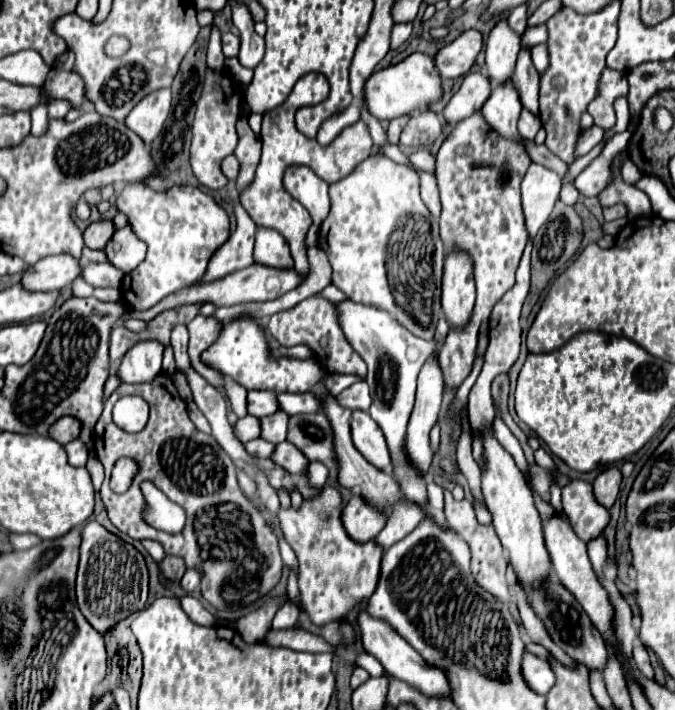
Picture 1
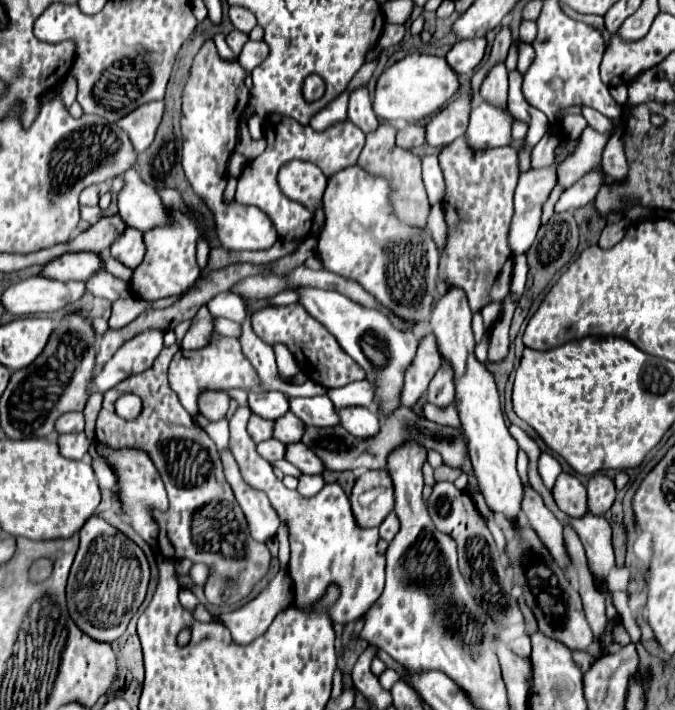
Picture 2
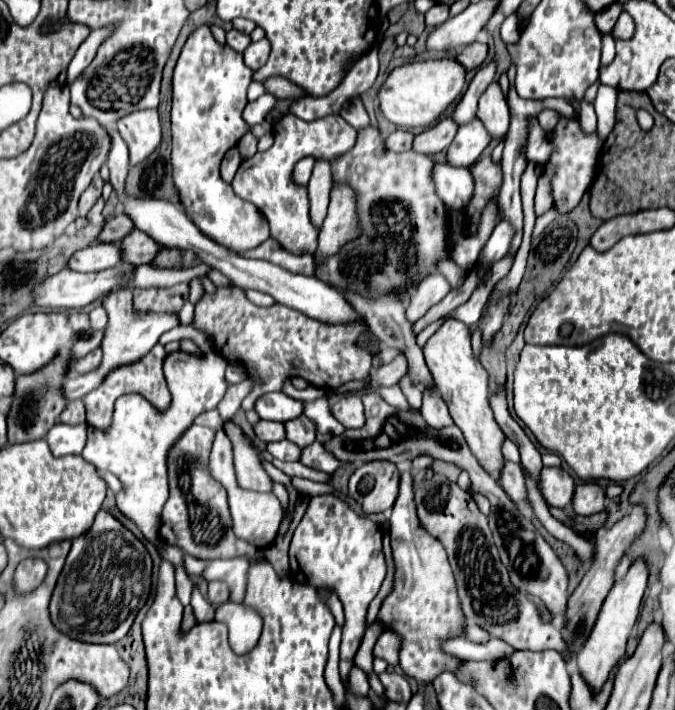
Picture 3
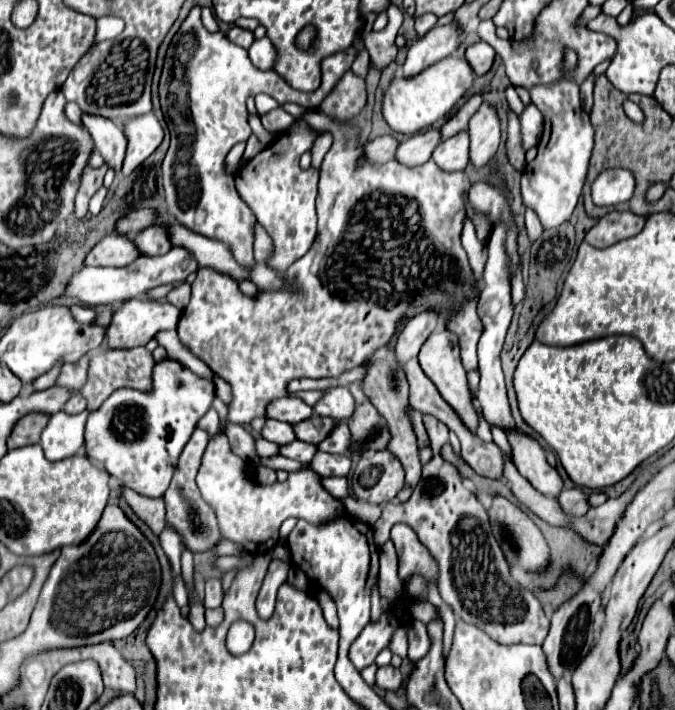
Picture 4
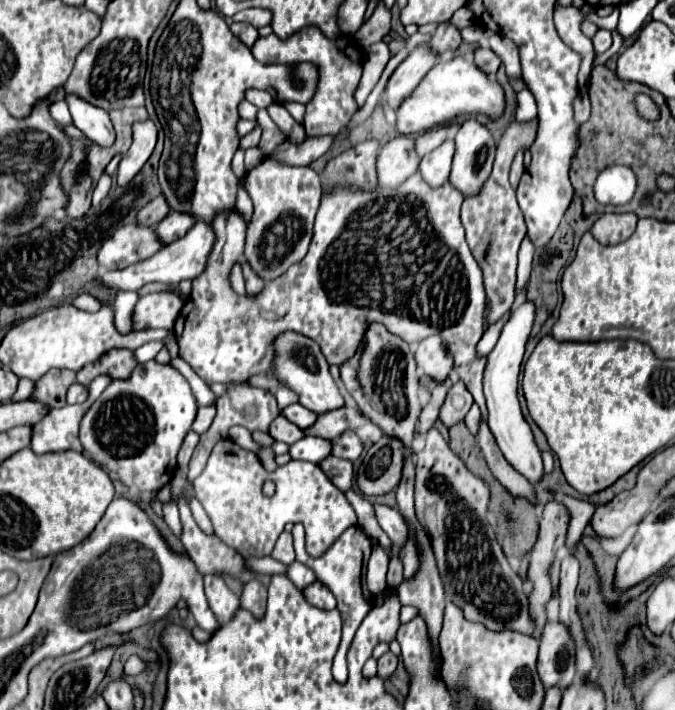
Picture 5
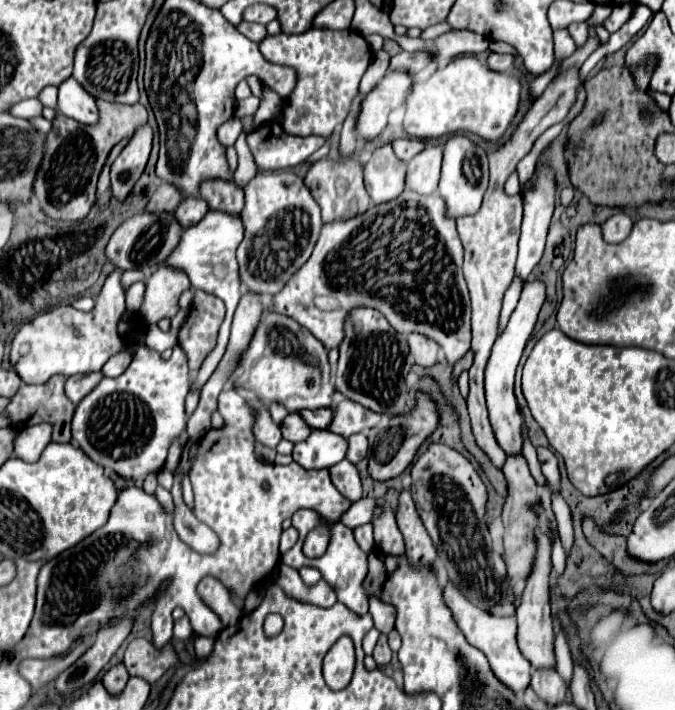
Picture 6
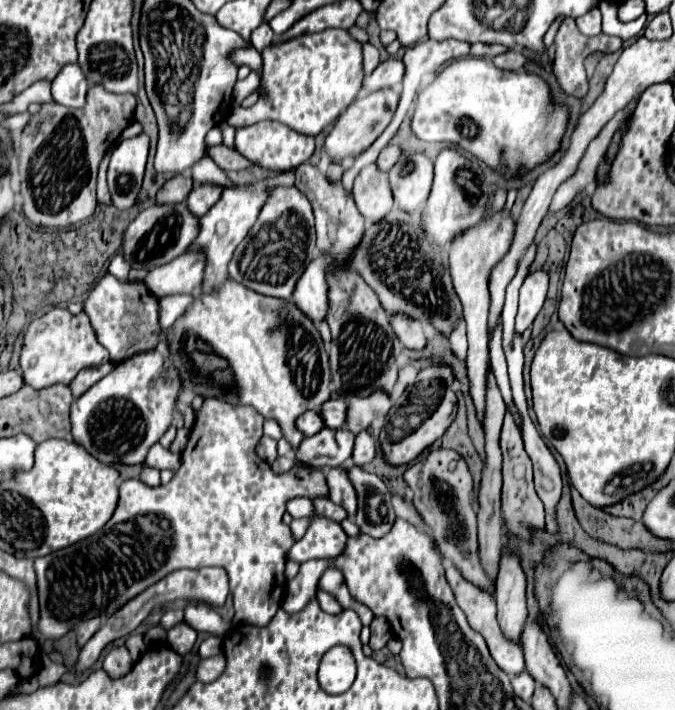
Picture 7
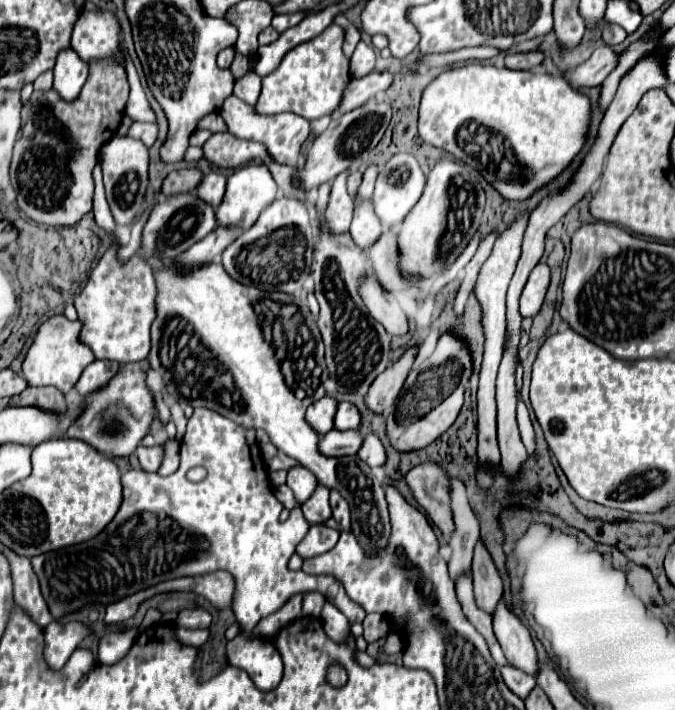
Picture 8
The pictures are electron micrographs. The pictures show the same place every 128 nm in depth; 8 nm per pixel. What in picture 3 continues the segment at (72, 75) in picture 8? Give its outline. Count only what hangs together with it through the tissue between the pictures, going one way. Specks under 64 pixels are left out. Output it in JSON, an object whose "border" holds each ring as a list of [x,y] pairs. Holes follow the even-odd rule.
{"border":[[[108,130],[108,136],[110,136],[110,152],[108,152],[106,164],[110,168],[110,184],[118,192],[118,198],[124,204],[124,212],[132,218],[132,222],[138,230],[150,234],[162,246],[194,252],[200,258],[200,262],[204,262],[206,266],[210,266],[214,270],[220,270],[228,280],[232,280],[232,284],[240,286],[242,290],[248,290],[248,288],[260,290],[264,294],[270,294],[278,304],[300,310],[300,312],[304,312],[312,318],[318,318],[318,320],[324,320],[324,322],[346,322],[346,320],[354,320],[358,316],[354,312],[354,308],[334,288],[320,282],[316,276],[294,274],[294,272],[280,268],[280,266],[266,262],[266,260],[242,258],[234,250],[228,250],[228,248],[216,244],[214,240],[204,236],[192,224],[192,220],[184,214],[184,210],[178,204],[172,204],[168,200],[158,200],[158,198],[130,198],[130,196],[126,196],[124,194],[124,180],[126,180],[126,174],[128,174],[128,148],[126,148],[124,140],[120,138],[118,130]]]}

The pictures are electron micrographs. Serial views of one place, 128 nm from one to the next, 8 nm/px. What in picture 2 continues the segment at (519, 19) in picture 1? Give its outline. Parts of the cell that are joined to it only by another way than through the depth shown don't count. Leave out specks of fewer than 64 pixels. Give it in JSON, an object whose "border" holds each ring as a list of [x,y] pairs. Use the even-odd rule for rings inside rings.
{"border":[[[502,26],[500,32],[496,34],[496,40],[494,40],[494,46],[492,46],[492,52],[488,56],[488,60],[476,70],[476,74],[472,76],[472,84],[470,84],[470,92],[474,92],[474,96],[478,96],[478,90],[484,82],[484,78],[488,76],[488,72],[506,60],[506,54],[508,54],[508,48],[512,46],[512,36],[510,36],[510,30],[508,26]]]}

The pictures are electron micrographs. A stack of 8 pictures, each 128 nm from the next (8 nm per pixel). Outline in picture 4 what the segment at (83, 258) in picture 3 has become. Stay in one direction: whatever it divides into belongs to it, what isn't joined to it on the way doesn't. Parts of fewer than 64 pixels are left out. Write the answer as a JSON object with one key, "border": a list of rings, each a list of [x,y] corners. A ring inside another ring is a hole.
{"border":[[[112,234],[100,240],[86,258],[86,266],[128,266],[140,256],[140,250],[132,240],[122,234]]]}

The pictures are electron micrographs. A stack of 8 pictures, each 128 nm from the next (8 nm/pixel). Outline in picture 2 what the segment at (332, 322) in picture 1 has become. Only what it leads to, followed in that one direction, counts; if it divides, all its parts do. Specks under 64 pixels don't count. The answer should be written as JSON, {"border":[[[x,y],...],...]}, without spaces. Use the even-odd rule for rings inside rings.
{"border":[[[298,303],[280,306],[280,308],[256,310],[252,314],[252,330],[268,346],[284,344],[292,352],[294,360],[298,362],[300,372],[324,388],[340,388],[350,382],[366,378],[362,366],[356,364],[356,360],[350,360],[350,356],[340,348],[334,336],[320,322],[308,316]]]}

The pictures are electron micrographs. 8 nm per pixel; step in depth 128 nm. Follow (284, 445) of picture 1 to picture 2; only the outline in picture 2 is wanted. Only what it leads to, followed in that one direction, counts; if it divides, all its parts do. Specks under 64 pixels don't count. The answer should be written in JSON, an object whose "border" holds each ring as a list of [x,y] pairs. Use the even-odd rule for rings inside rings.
{"border":[[[304,442],[288,444],[284,458],[288,462],[292,462],[296,468],[300,468],[304,474],[322,474],[324,472],[324,462]]]}

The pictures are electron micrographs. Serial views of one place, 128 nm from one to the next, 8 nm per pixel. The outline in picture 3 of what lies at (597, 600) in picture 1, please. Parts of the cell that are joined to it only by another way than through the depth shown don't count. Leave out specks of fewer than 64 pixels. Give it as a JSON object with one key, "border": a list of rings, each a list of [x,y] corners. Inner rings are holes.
{"border":[[[504,460],[504,468],[500,470],[498,484],[504,488],[504,492],[506,492],[514,502],[526,500],[524,476],[522,476],[522,470],[520,470],[518,464],[514,464],[514,462],[510,462],[510,460]]]}

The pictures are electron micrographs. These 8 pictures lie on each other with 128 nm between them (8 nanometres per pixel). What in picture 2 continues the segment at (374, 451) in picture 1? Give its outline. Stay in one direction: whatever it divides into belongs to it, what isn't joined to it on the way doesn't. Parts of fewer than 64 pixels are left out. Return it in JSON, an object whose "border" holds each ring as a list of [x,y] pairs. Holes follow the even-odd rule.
{"border":[[[348,406],[338,410],[338,416],[340,416],[340,424],[356,438],[368,438],[380,430],[380,422],[376,414],[370,412],[368,408]]]}

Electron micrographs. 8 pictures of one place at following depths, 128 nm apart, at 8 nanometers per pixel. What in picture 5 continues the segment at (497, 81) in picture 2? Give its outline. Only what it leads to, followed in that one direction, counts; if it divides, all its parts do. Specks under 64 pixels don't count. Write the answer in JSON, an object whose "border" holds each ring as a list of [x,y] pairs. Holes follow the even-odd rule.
{"border":[[[466,120],[456,138],[456,152],[448,182],[462,192],[464,198],[478,196],[490,176],[496,140],[476,120]]]}

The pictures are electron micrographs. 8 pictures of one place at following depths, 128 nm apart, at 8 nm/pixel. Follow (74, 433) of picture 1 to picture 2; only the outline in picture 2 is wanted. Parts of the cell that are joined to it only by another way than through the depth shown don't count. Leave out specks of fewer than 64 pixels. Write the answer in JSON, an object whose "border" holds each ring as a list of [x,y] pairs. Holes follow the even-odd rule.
{"border":[[[68,412],[56,420],[56,432],[82,432],[84,430],[84,414],[82,412]]]}

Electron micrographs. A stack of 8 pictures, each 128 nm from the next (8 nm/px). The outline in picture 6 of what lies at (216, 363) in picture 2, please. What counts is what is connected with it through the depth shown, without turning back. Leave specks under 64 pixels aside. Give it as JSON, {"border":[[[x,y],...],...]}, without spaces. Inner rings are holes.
{"border":[[[138,346],[136,352],[132,352],[132,362],[124,374],[118,378],[102,378],[100,384],[80,400],[72,418],[72,440],[78,442],[78,446],[96,464],[110,468],[124,478],[136,480],[148,472],[158,472],[166,460],[170,440],[178,436],[186,426],[184,398],[188,390],[188,360],[180,346],[174,348],[170,360],[162,360],[162,356],[148,346]]]}

